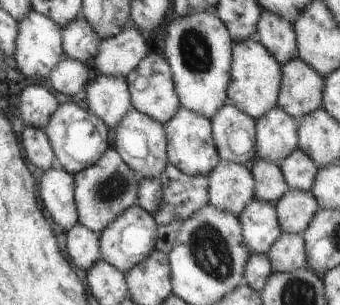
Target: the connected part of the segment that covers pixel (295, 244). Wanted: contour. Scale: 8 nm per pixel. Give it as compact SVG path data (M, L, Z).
M282 232L267 253L275 272L293 272L309 268L302 236Z

